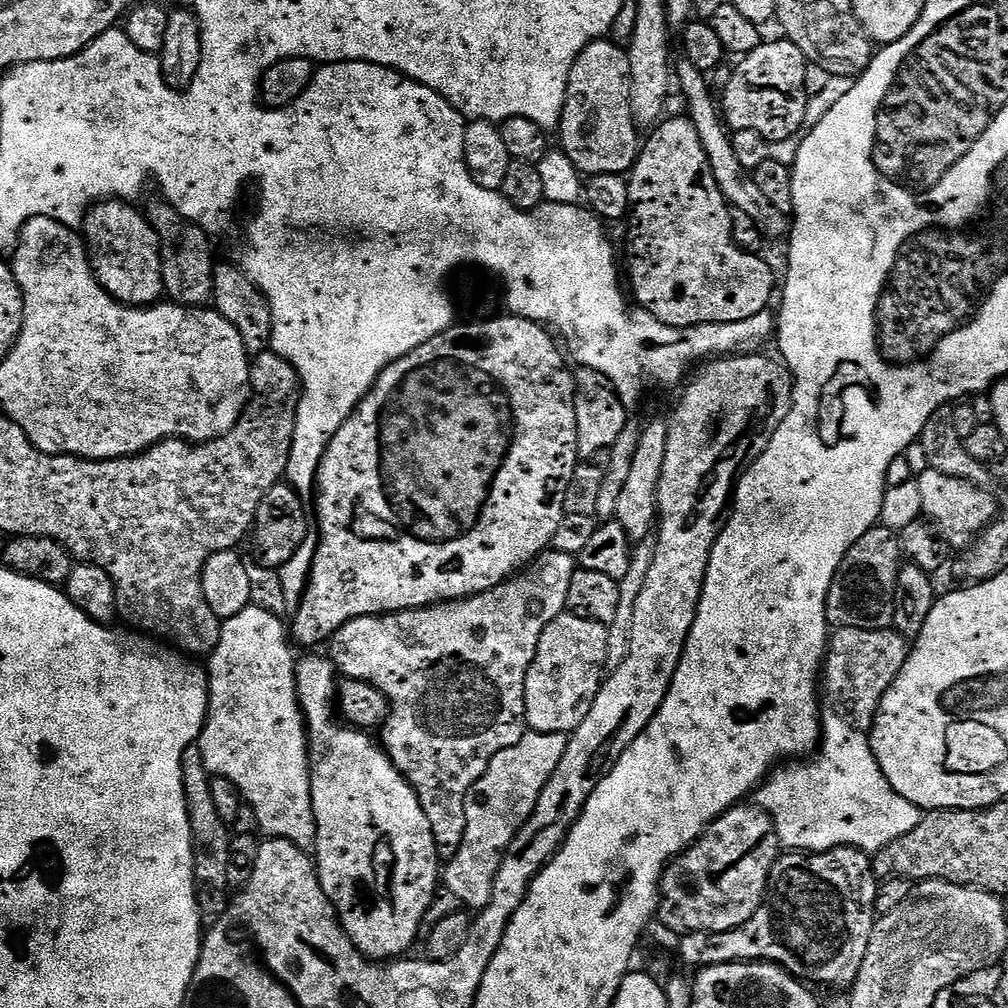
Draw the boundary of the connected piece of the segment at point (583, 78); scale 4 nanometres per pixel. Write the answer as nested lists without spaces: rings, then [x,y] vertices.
[[[601,38],[587,44],[570,70],[566,102],[560,115],[559,147],[585,177],[628,174],[642,147],[641,129],[632,113],[630,58],[621,45]]]

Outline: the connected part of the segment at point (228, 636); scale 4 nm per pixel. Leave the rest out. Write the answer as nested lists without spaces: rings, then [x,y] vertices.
[[[250,606],[221,623],[218,646],[206,660],[208,717],[198,746],[208,773],[234,782],[241,797],[252,805],[259,831],[264,831],[265,837],[288,840],[300,848],[312,850],[316,847],[316,819],[312,809],[308,733],[296,694],[297,661],[292,660],[293,645],[285,621],[283,624],[268,608],[256,607]]]

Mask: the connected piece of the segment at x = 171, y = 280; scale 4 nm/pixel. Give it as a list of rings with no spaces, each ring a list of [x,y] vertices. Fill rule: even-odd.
[[[155,199],[149,202],[148,208],[146,207],[146,215],[150,226],[158,234],[164,253],[162,270],[167,299],[185,306],[207,305],[212,300],[214,270],[218,263],[217,257],[212,257],[209,233],[201,230],[198,224],[189,224],[167,200]]]

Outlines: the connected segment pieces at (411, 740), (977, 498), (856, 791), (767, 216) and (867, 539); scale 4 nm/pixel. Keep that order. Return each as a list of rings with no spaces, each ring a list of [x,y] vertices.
[[[545,550],[531,566],[525,567],[519,574],[513,575],[503,584],[494,586],[485,592],[477,592],[474,596],[466,596],[458,600],[445,600],[438,604],[430,604],[427,608],[408,608],[404,612],[386,612],[383,616],[363,616],[354,618],[342,625],[330,641],[332,653],[330,659],[338,669],[339,675],[344,678],[363,678],[376,685],[384,697],[388,699],[390,709],[383,728],[379,729],[378,740],[385,752],[388,753],[392,764],[408,780],[408,785],[416,792],[420,799],[422,810],[428,821],[432,823],[432,833],[436,848],[440,852],[441,861],[447,862],[458,854],[466,834],[466,794],[486,774],[486,766],[498,754],[498,750],[506,750],[506,746],[514,746],[524,736],[526,725],[524,722],[524,687],[526,674],[530,670],[530,662],[534,662],[534,654],[538,650],[538,638],[542,638],[542,630],[554,622],[560,613],[568,608],[568,595],[570,594],[570,578],[574,578],[578,567],[577,557]]]
[[[928,468],[915,477],[918,491],[922,494],[922,513],[939,531],[943,539],[956,550],[963,550],[997,519],[996,500],[987,492],[987,487],[977,486],[950,474]]]
[[[825,715],[815,755],[803,762],[788,762],[777,767],[755,793],[755,803],[774,822],[778,838],[785,849],[800,854],[815,854],[829,852],[832,848],[861,848],[864,852],[875,854],[890,846],[890,842],[902,838],[902,834],[910,834],[910,830],[918,826],[921,809],[906,802],[906,798],[902,798],[902,794],[890,786],[872,752],[869,733],[857,727],[847,715],[844,716]]]
[[[687,58],[681,59],[680,65],[678,63],[675,65],[674,76],[678,81],[678,88],[680,84],[681,90],[684,91],[684,100],[688,103],[686,114],[698,130],[698,138],[702,138],[702,146],[706,150],[706,156],[710,158],[710,170],[714,174],[714,182],[718,182],[720,193],[732,208],[745,211],[754,220],[756,228],[767,239],[768,237],[787,237],[792,228],[787,213],[776,209],[763,196],[755,175],[749,169],[744,168],[742,162],[738,162],[738,157],[734,155],[730,129],[722,119],[721,105],[718,103],[717,97],[715,100],[711,90],[708,89],[709,77],[693,66]]]
[[[872,528],[842,558],[828,591],[828,623],[841,628],[878,630],[896,623],[896,587],[902,567],[900,537],[893,528]]]

